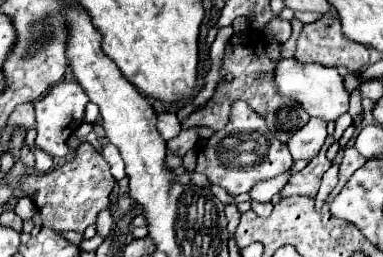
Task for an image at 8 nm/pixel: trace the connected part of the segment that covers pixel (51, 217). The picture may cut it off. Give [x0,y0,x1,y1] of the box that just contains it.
[19,142,115,234]

